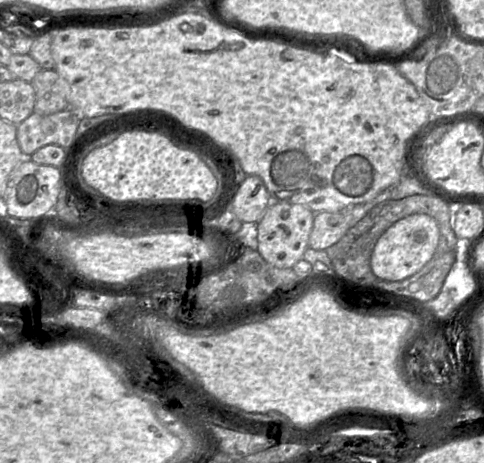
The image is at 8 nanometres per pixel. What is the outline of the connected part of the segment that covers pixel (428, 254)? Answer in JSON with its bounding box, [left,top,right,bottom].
[370,213,439,281]

